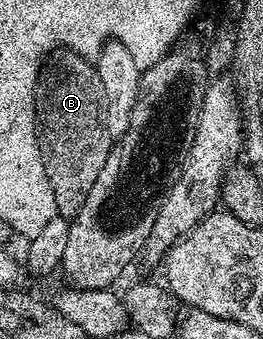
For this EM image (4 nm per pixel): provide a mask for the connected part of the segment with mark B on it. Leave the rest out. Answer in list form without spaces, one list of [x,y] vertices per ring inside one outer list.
[[[57,50],[46,59],[40,76],[37,78],[37,141],[43,158],[47,178],[51,182],[51,194],[55,194],[58,217],[72,218],[83,206],[107,154],[113,148],[115,139],[107,130],[109,93],[101,80],[96,67],[86,57],[77,52]]]

